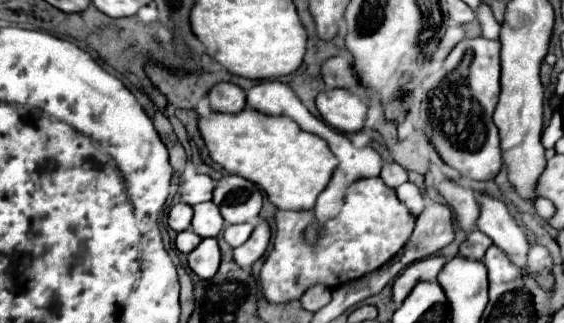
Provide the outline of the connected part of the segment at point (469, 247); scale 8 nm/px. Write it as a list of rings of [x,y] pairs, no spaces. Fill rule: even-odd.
[[[475,230],[475,232],[471,232],[471,234],[467,236],[467,240],[461,244],[459,254],[461,254],[461,256],[465,256],[465,258],[481,260],[481,258],[483,258],[483,254],[487,252],[487,248],[489,248],[491,244],[493,244],[493,242],[491,242],[491,238],[489,238],[489,236],[485,236],[483,232]]]

